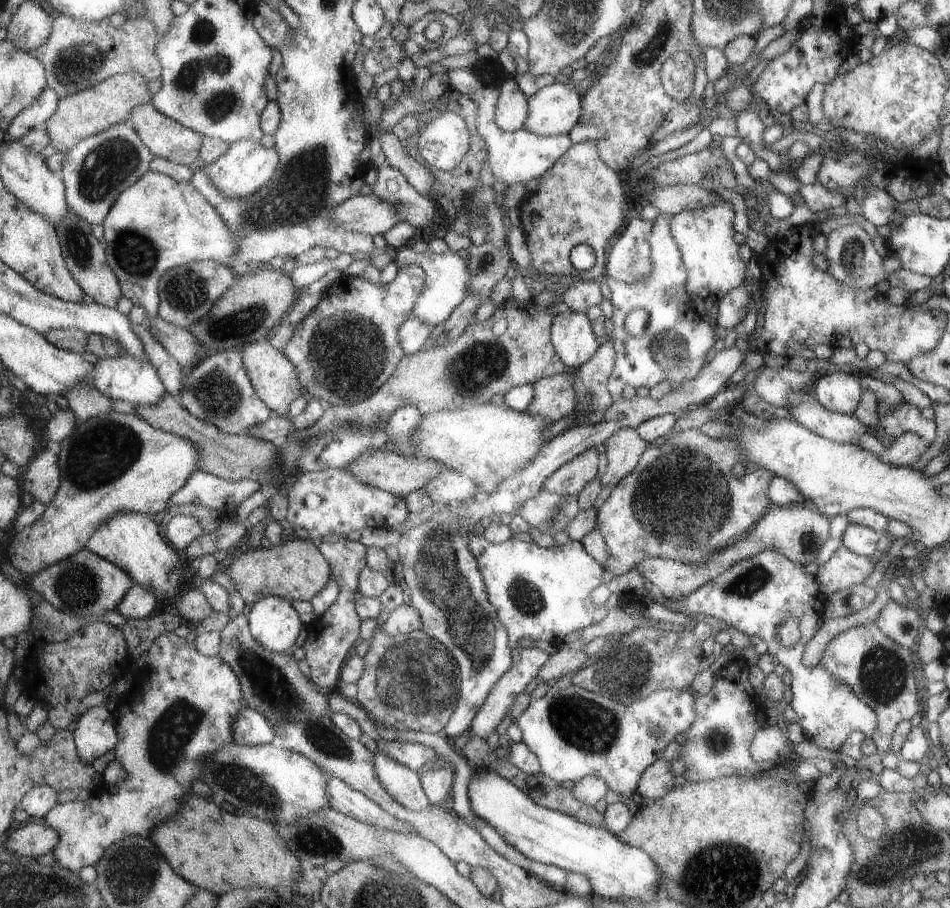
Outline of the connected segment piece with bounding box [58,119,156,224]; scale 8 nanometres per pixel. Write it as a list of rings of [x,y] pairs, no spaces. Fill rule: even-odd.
[[[129,119],[83,139],[67,153],[65,164],[58,172],[66,182],[70,212],[91,224],[101,224],[122,193],[151,171],[150,164],[155,157]]]

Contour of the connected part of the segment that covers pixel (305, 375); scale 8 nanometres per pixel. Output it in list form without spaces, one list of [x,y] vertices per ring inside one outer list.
[[[419,265],[402,267],[399,274],[387,284],[350,276],[342,277],[329,288],[323,300],[298,324],[293,338],[282,348],[298,370],[299,380],[308,396],[337,406],[357,405],[373,397],[394,376],[406,355],[398,332],[425,290],[426,272]]]

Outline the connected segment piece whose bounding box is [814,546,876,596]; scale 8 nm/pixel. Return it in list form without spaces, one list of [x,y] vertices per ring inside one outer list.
[[[842,546],[830,555],[827,562],[818,566],[814,574],[819,590],[828,596],[835,591],[862,583],[873,572],[875,559],[850,553]]]

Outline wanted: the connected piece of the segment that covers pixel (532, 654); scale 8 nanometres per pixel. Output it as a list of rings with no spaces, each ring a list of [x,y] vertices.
[[[524,645],[520,649],[517,661],[513,664],[507,674],[503,676],[502,680],[494,686],[494,690],[482,706],[478,716],[474,718],[470,733],[485,739],[493,732],[493,730],[502,730],[501,722],[504,722],[503,718],[508,716],[511,705],[515,702],[515,698],[523,693],[523,690],[527,688],[527,684],[529,684],[535,676],[538,676],[538,674],[541,673],[542,668],[549,662],[552,656],[553,654],[549,655],[545,650],[541,650],[538,647]]]

